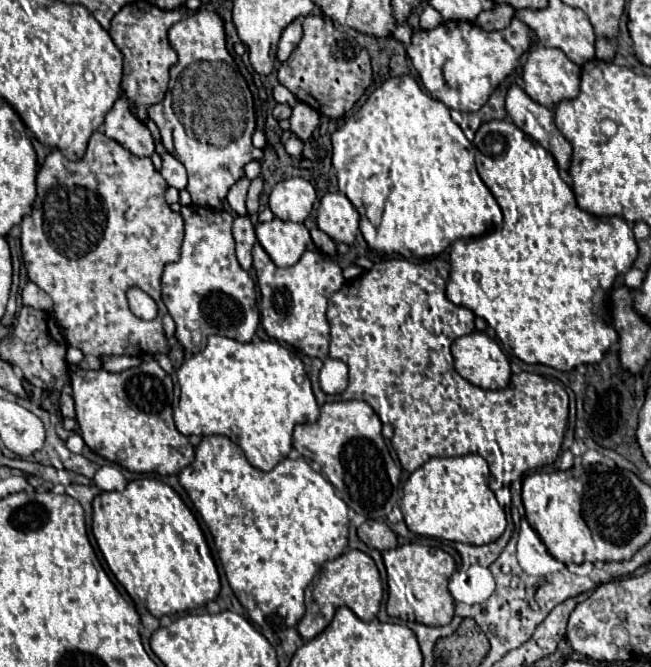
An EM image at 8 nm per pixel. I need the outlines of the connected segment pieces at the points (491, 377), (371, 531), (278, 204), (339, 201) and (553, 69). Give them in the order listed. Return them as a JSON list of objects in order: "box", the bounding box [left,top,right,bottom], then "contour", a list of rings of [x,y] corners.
[{"box":[451,331,511,389],"contour":[[[473,331],[453,341],[451,353],[457,373],[481,389],[503,389],[509,383],[511,367],[499,343],[487,333]]]},{"box":[357,519,397,551],"contour":[[[367,519],[359,529],[357,529],[359,539],[373,549],[385,551],[385,549],[395,549],[397,547],[397,535],[389,529],[389,525],[379,523],[375,519]]]},{"box":[269,177,317,221],"contour":[[[301,177],[279,181],[269,195],[269,209],[283,221],[305,221],[313,209],[317,195],[311,183]]]},{"box":[317,193,359,245],"contour":[[[325,193],[319,201],[317,225],[333,241],[353,245],[359,231],[359,213],[343,193]]]},{"box":[523,47,581,109],"contour":[[[533,47],[527,53],[525,65],[523,65],[523,89],[533,101],[537,101],[549,109],[555,109],[555,105],[559,101],[577,97],[579,79],[581,79],[579,73],[581,73],[581,67],[575,65],[573,61],[569,61],[569,57],[563,51],[559,51],[557,47]]]}]

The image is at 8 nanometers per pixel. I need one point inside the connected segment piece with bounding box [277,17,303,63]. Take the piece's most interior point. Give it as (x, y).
(292, 35)

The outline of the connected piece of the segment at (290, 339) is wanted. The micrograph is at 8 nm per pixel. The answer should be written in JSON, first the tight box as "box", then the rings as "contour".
{"box":[253,243,345,361],"contour":[[[259,243],[253,247],[253,269],[261,291],[261,323],[265,333],[277,341],[285,341],[309,357],[325,361],[329,357],[331,341],[325,311],[331,295],[345,283],[343,269],[319,249],[305,251],[299,263],[291,267],[277,267]]]}

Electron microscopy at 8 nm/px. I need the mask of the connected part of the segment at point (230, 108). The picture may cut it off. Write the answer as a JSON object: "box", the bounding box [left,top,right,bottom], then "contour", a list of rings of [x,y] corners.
{"box":[169,9,263,209],"contour":[[[199,9],[193,15],[181,19],[171,27],[169,39],[175,51],[179,53],[179,63],[171,67],[171,83],[169,83],[171,109],[177,115],[177,121],[185,133],[179,137],[173,135],[175,157],[185,165],[189,173],[187,191],[193,199],[193,205],[207,207],[207,209],[221,209],[229,187],[243,177],[245,163],[253,159],[263,159],[263,151],[251,145],[251,135],[255,131],[253,95],[249,91],[245,77],[237,71],[237,63],[227,49],[225,25],[215,11]]]}

